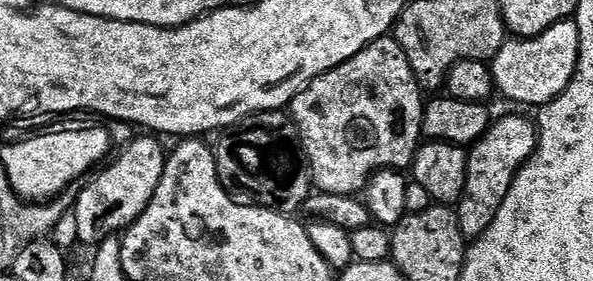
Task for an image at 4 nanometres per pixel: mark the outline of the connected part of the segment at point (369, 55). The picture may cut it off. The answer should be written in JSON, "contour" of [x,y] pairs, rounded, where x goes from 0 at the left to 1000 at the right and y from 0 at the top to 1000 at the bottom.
{"contour":[[[642,135],[621,157],[597,206],[545,256],[492,352],[489,409],[506,466],[506,509],[526,594],[526,651],[541,683],[600,698],[612,687],[621,644],[649,605],[688,605],[712,509],[717,345],[695,260],[691,221],[666,135]]]}

